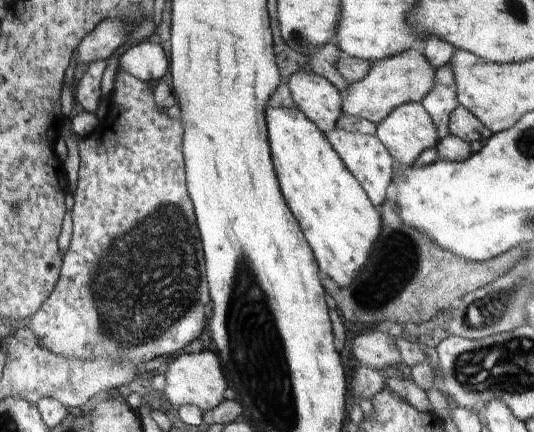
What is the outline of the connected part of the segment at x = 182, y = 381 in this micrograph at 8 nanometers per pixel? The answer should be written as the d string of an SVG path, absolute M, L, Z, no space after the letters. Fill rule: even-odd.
M202 350L199 353L185 354L179 352L168 362L168 370L164 375L166 388L161 392L165 400L172 405L178 406L190 404L198 406L203 411L210 411L217 408L224 400L223 392L227 390L227 378L223 373L223 367L219 357L212 351Z

